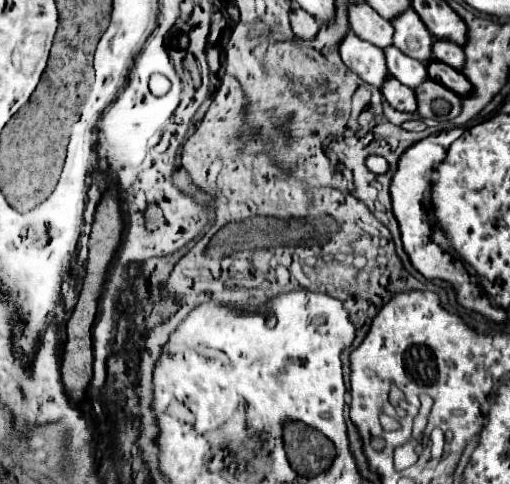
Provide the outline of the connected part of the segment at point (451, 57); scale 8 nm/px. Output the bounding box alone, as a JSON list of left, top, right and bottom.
[433,40,463,70]

